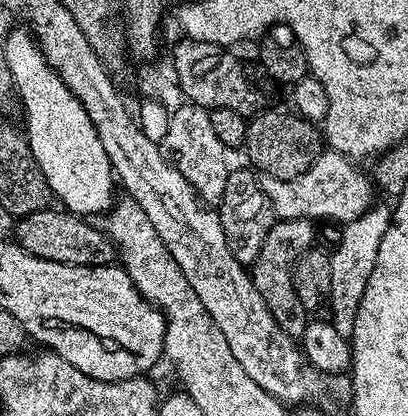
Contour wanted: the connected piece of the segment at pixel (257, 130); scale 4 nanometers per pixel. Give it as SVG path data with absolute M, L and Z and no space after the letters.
M266 108L249 122L243 150L249 153L251 161L257 162L256 169L264 177L291 180L307 172L307 168L311 168L313 161L322 154L323 134L314 123L296 112L288 114L285 110Z

